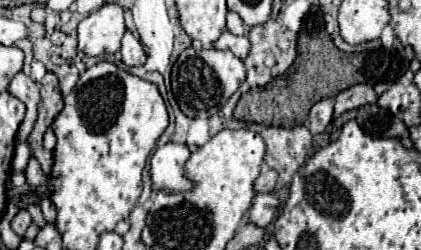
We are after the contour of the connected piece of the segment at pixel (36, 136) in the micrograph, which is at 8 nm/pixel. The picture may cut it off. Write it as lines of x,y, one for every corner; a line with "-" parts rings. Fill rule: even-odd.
46,73
42,79
42,101
38,105
38,119
28,137
32,153
40,159
40,165
46,173
50,173
50,169
52,169
52,157
44,155
46,151
42,147
42,139
44,139
46,129
52,125
56,115
62,111
62,107
64,107
64,103
62,103
62,95
58,89
58,77
54,73

